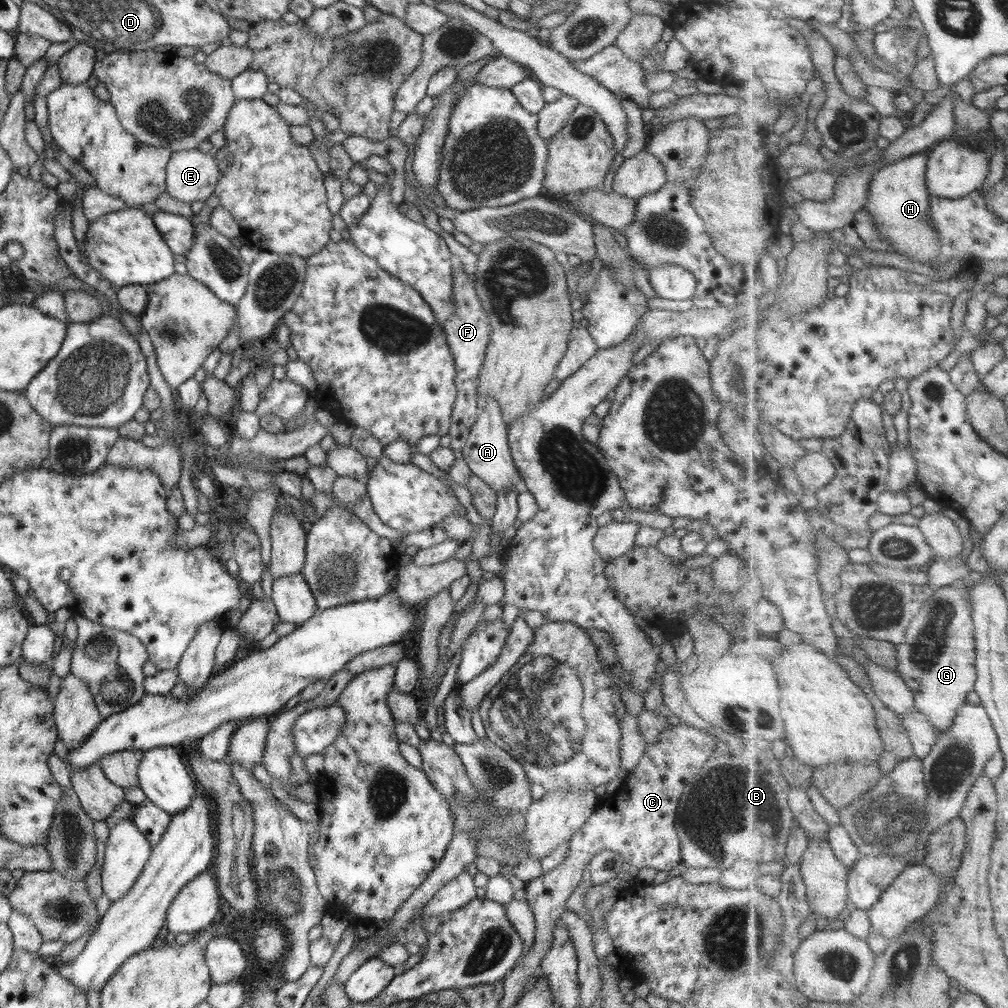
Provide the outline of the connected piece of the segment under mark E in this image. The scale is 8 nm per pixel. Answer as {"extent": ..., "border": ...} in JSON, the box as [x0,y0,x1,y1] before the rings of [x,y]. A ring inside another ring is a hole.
{"extent":[166,147,221,202],"border":[[[198,147],[171,154],[166,166],[168,195],[182,202],[206,201],[214,195],[221,178],[215,152],[201,152]]]}

